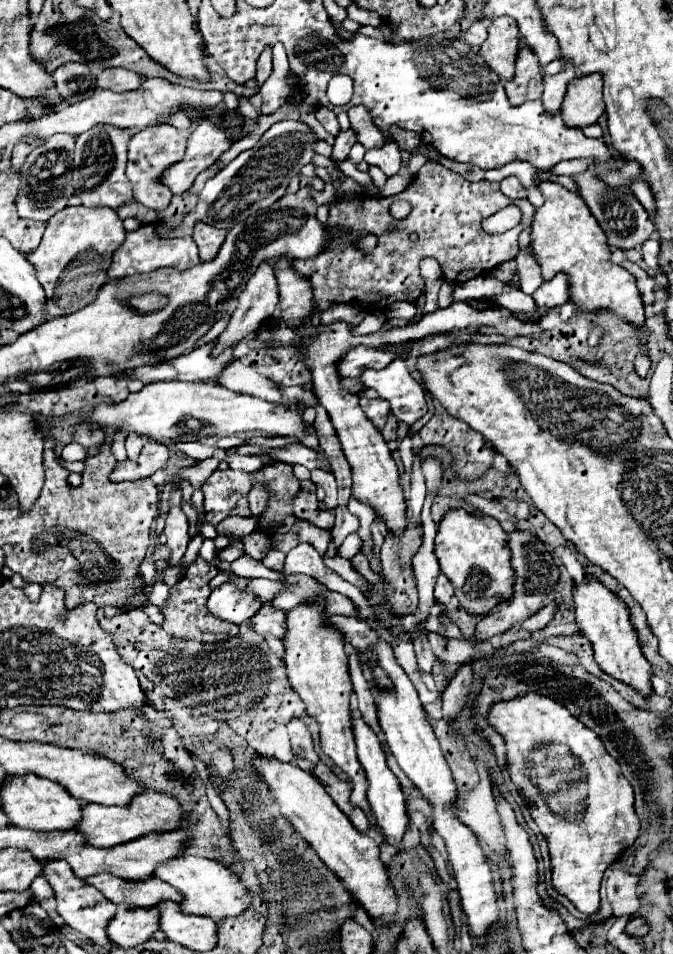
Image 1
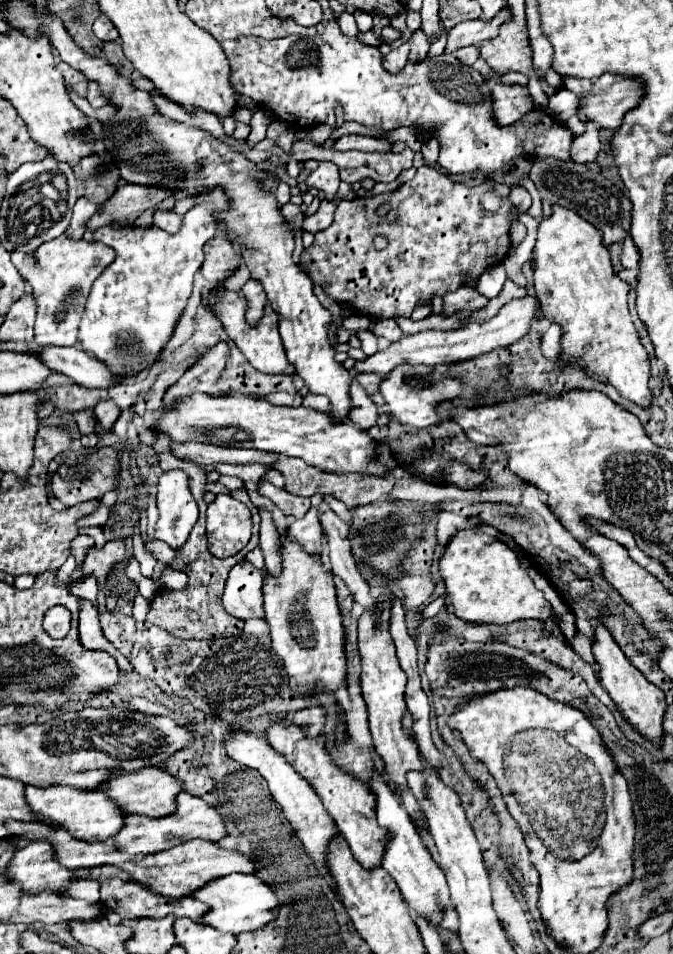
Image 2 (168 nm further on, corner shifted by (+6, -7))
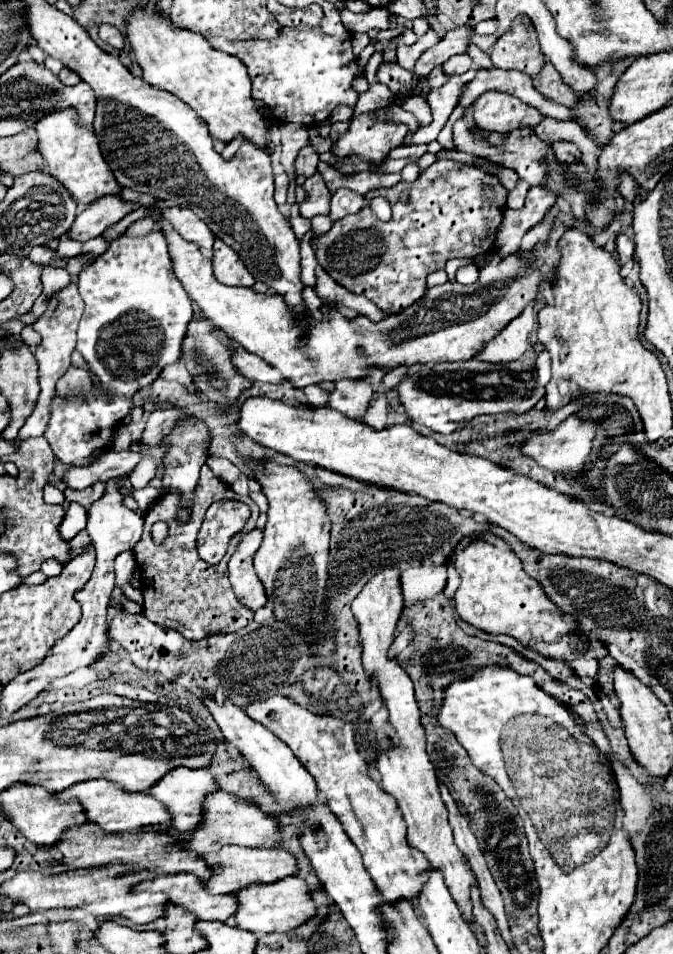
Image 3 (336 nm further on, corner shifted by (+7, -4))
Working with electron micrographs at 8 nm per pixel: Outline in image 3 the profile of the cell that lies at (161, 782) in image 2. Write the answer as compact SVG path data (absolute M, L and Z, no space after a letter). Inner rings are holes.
M179 766L177 770L171 770L169 774L165 774L165 778L161 778L161 782L155 782L145 794L157 798L159 802L165 802L165 806L169 806L169 814L173 814L173 822L171 826L177 830L193 830L201 824L201 804L203 798L209 792L215 792L215 778L211 774L209 768L203 770L189 770L185 766Z

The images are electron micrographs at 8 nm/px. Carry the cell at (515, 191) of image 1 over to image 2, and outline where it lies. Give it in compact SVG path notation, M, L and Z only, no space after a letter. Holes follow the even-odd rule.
M514 185L514 187L510 189L510 197L508 197L508 199L512 201L512 205L516 205L516 207L520 207L520 209L528 209L530 203L532 203L530 193L528 193L526 189L518 187L518 185Z

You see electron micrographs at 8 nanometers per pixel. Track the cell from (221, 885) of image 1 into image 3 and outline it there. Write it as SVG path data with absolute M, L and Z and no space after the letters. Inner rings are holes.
M287 876L283 880L271 882L271 884L249 884L235 892L237 898L237 910L231 918L225 920L225 924L257 934L267 932L287 932L303 922L307 922L311 916L315 916L315 904L309 898L309 888L303 880L297 876Z

